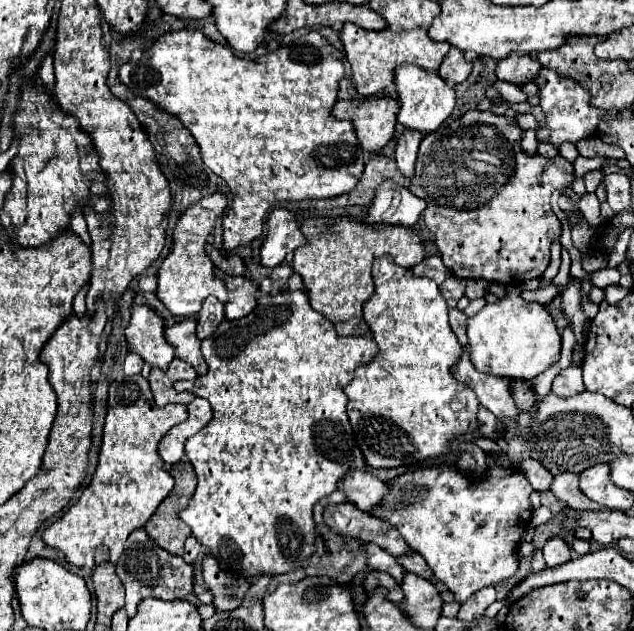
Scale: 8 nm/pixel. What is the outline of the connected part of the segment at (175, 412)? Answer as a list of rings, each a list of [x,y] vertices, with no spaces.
[[[143,375],[113,381],[109,385],[109,407],[97,471],[77,503],[43,531],[43,541],[53,549],[63,551],[67,561],[77,567],[95,567],[93,557],[101,543],[109,547],[111,563],[117,563],[129,533],[143,527],[173,489],[173,479],[163,469],[165,463],[159,459],[157,443],[167,429],[185,419],[185,405],[155,405],[149,383]]]

